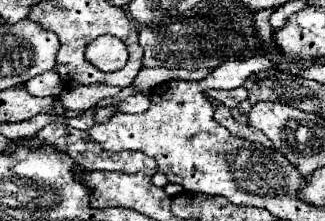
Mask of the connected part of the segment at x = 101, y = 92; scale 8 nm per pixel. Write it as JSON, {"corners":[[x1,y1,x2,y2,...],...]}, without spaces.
{"corners":[[90,84,90,86,80,86,80,88,72,88,72,90,64,90,60,100,62,100,64,108,68,108,68,110,86,112,86,110,92,110,96,106,96,102,100,102,102,98,116,96,118,90,120,90,118,86]]}

